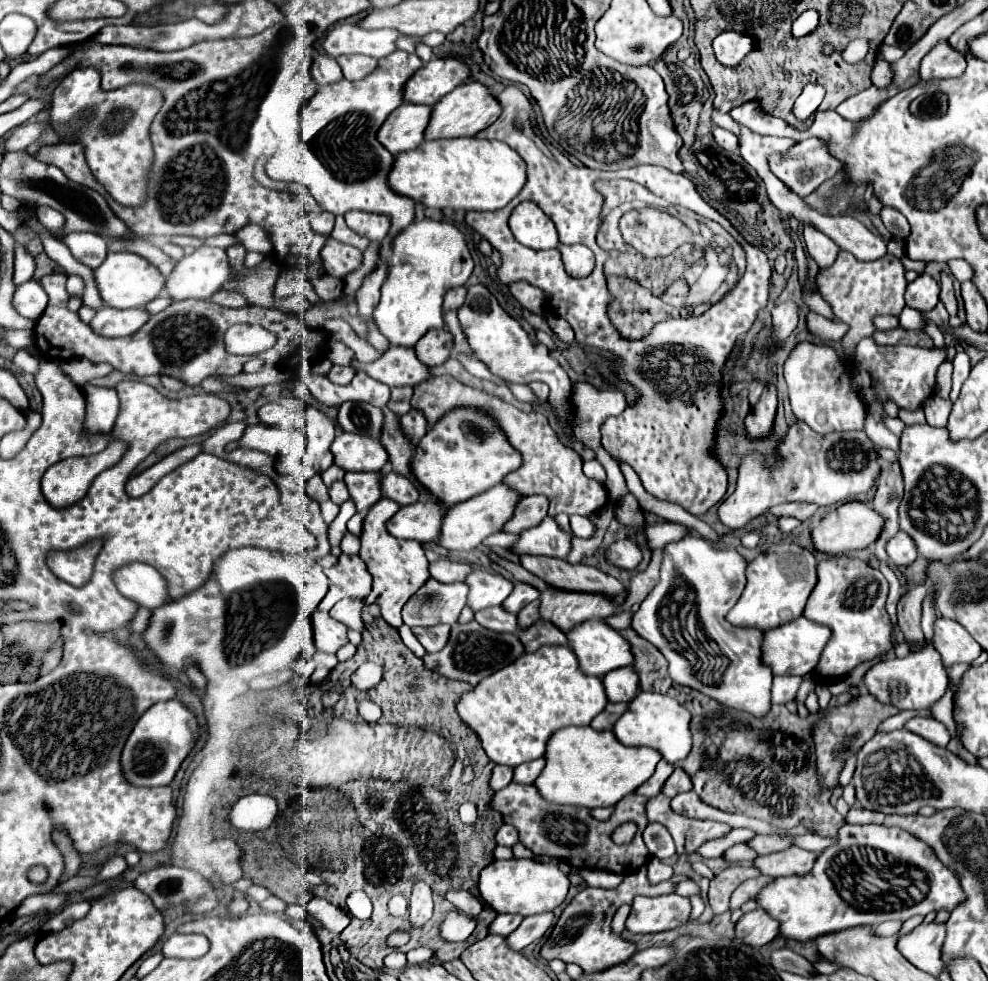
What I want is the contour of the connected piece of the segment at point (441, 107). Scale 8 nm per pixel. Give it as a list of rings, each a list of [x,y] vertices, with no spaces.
[[[467,81],[459,85],[453,93],[441,97],[433,105],[429,125],[425,129],[425,139],[443,139],[443,137],[473,137],[477,131],[489,127],[501,115],[499,101],[489,93],[489,89],[481,83]]]

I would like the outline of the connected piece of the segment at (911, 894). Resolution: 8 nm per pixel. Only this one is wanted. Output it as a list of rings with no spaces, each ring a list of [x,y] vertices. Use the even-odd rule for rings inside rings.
[[[845,823],[837,831],[837,843],[825,849],[817,857],[809,873],[777,877],[771,885],[765,885],[765,889],[761,889],[761,895],[757,895],[757,905],[763,907],[773,919],[781,923],[783,937],[797,941],[811,941],[819,935],[849,929],[855,925],[879,925],[887,919],[907,921],[917,913],[927,915],[929,911],[941,911],[941,909],[951,911],[961,899],[963,893],[953,871],[947,869],[935,857],[933,849],[929,849],[929,845],[925,845],[921,839],[897,827],[885,827],[873,823],[871,825]]]

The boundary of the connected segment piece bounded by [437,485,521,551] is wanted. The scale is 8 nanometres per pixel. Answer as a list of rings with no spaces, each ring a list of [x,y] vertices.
[[[495,485],[493,489],[487,489],[481,493],[481,497],[473,497],[473,501],[463,501],[461,505],[451,505],[443,517],[441,535],[437,539],[437,545],[441,545],[447,551],[473,551],[481,545],[485,537],[491,533],[501,531],[505,521],[513,515],[513,509],[521,497],[513,493],[507,485]]]

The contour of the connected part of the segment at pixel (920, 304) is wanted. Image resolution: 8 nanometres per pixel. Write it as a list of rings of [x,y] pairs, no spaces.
[[[923,273],[913,283],[907,285],[905,303],[921,313],[927,313],[939,303],[939,293],[941,293],[939,281],[935,281],[931,275]]]

